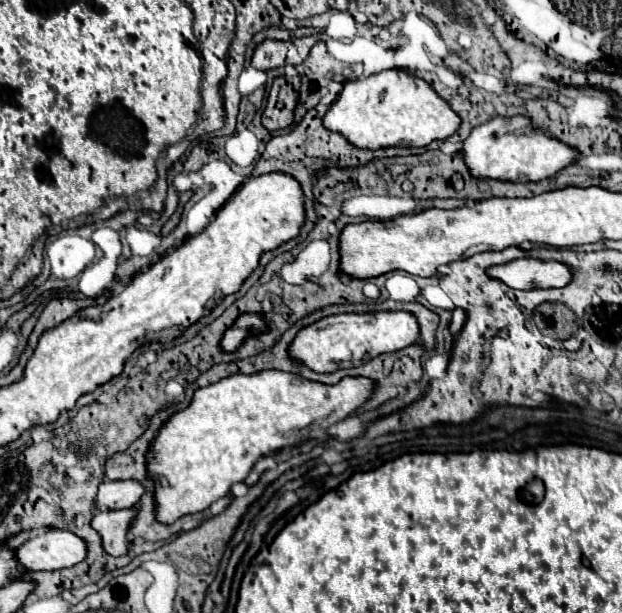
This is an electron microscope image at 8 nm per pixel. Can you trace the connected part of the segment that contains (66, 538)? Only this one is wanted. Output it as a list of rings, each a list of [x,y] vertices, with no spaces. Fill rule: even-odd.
[[[49,530],[17,548],[17,560],[25,570],[61,570],[75,566],[87,556],[87,544],[71,530]]]

